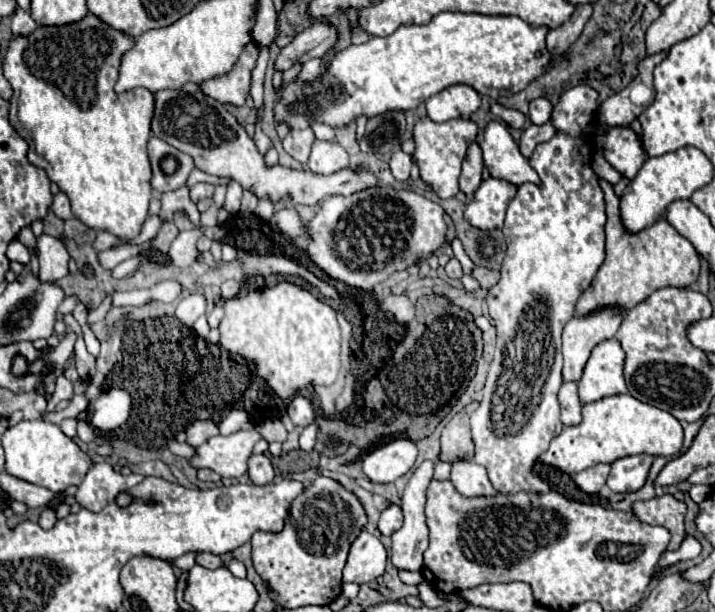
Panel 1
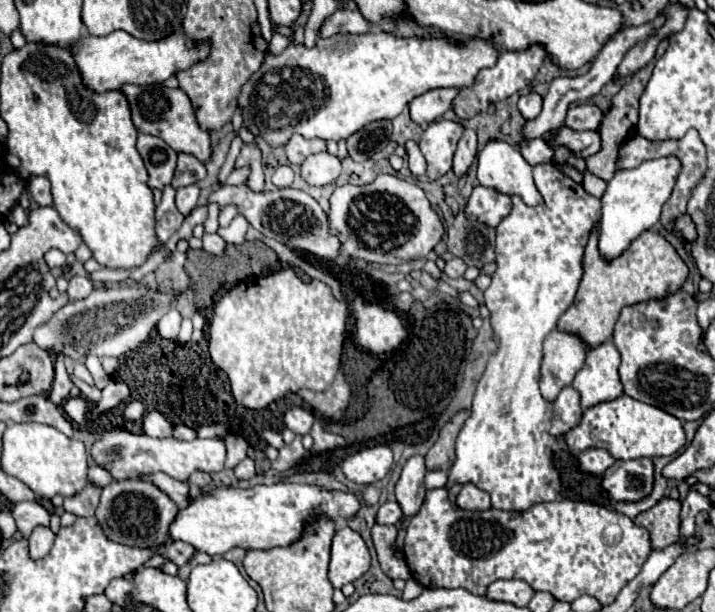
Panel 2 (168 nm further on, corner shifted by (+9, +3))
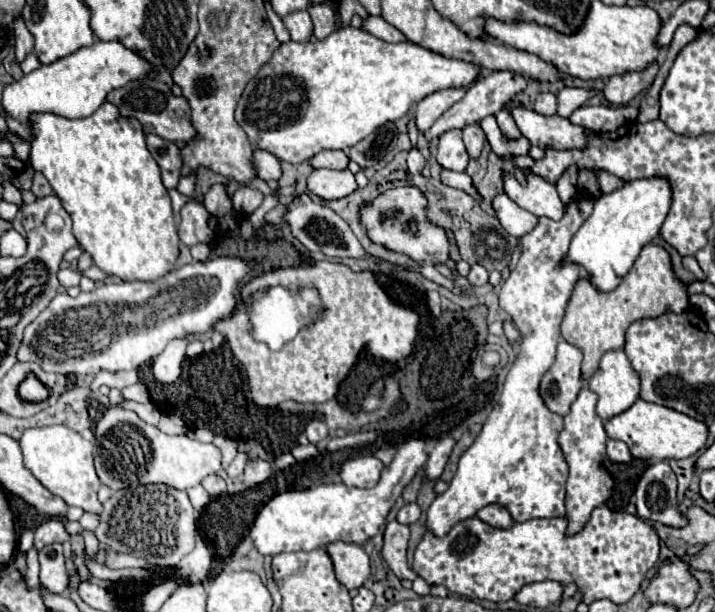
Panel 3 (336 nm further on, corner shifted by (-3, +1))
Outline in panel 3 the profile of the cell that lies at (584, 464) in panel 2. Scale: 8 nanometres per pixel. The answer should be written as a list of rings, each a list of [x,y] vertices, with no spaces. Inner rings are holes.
[[[610,439],[608,441],[608,459],[614,461],[614,463],[628,463],[632,459],[628,445],[624,441]]]

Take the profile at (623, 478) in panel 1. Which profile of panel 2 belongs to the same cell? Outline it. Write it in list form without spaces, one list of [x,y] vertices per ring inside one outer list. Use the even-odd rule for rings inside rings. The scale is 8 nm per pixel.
[[[618,459],[612,467],[606,469],[602,477],[602,487],[616,501],[638,501],[652,491],[654,483],[654,465],[652,459]]]

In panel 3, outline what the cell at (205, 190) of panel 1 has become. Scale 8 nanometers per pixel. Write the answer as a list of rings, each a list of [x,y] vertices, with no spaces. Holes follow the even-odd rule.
[[[186,203],[182,207],[178,235],[180,235],[180,241],[188,247],[196,243],[210,243],[212,229],[208,227],[208,211],[204,209],[204,205]]]

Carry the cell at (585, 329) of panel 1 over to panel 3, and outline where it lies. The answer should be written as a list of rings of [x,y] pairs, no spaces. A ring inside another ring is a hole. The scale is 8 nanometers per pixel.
[[[560,341],[554,365],[540,379],[540,395],[552,413],[564,417],[570,411],[570,405],[584,383],[580,379],[580,363],[580,349]]]

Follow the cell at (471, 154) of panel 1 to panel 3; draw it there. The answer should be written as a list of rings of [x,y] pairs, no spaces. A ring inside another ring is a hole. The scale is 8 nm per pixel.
[[[478,123],[466,125],[466,127],[462,129],[462,139],[464,139],[464,145],[466,145],[466,149],[468,149],[468,155],[470,155],[472,159],[476,159],[476,157],[480,155],[480,151],[482,151],[482,145],[484,145],[484,139],[486,139],[484,131],[480,129],[480,125],[478,125]]]

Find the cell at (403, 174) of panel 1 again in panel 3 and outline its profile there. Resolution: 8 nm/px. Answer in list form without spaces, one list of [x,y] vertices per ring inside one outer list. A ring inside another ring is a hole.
[[[412,149],[408,153],[408,169],[410,169],[410,173],[414,173],[414,175],[420,173],[424,169],[424,165],[426,165],[426,159],[422,157],[422,153],[418,149]]]

